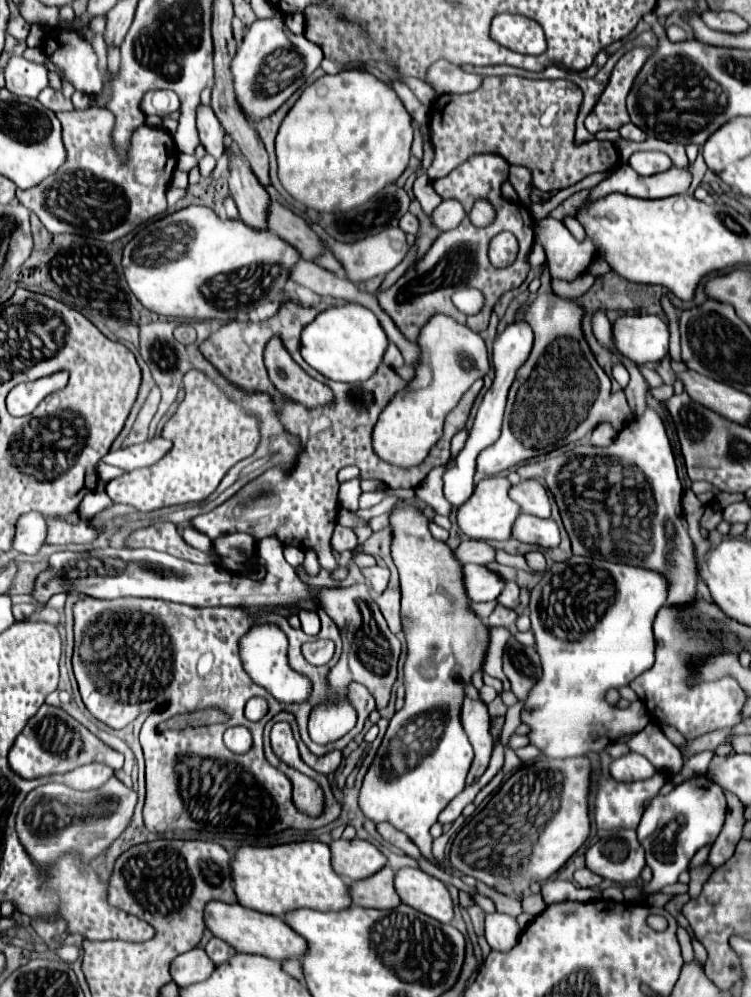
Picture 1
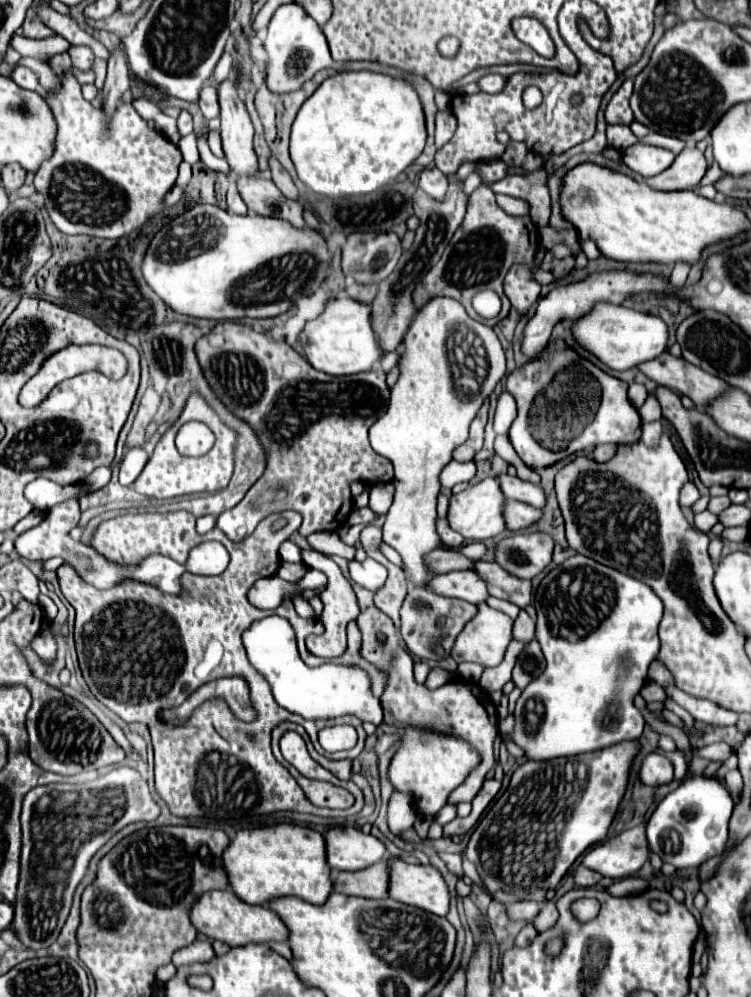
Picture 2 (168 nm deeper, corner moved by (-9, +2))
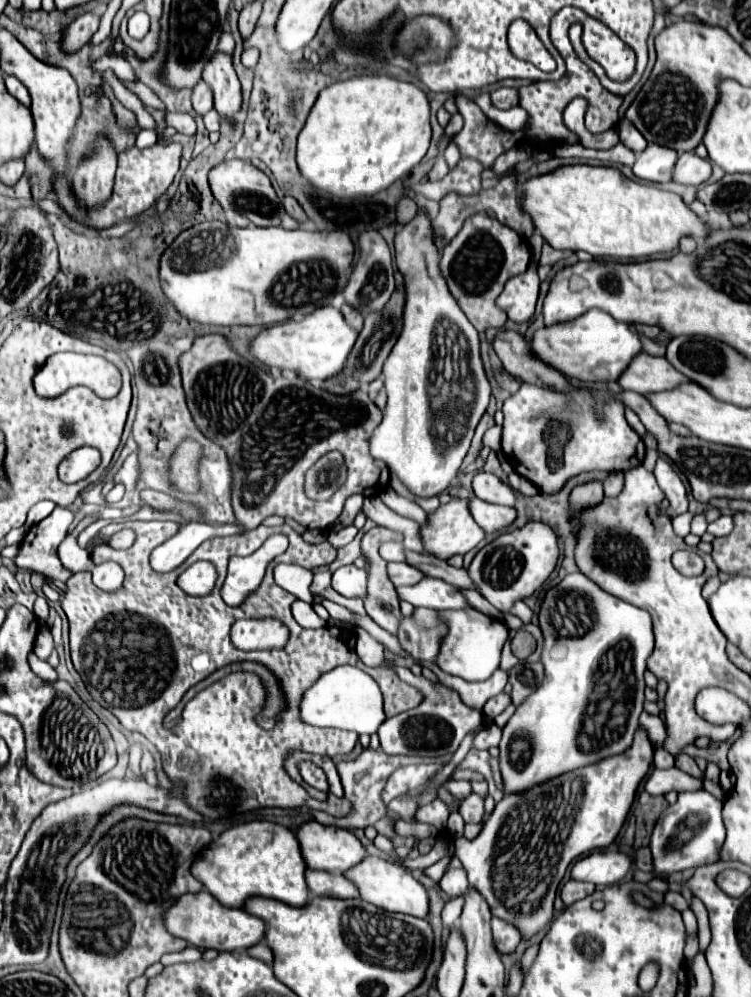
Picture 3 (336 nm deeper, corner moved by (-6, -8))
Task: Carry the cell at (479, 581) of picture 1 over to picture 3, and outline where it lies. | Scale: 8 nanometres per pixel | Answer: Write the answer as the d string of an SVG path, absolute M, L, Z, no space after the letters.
M425 577L423 581L419 581L419 585L399 587L397 593L401 599L409 601L413 607L427 607L427 609L435 609L435 611L469 607L467 599L463 597L463 593L459 589L455 589L453 585L449 585L445 581L431 579L431 577Z

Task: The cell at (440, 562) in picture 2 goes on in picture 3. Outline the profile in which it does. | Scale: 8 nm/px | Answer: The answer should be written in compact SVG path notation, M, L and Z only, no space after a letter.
M389 563L387 565L387 571L391 575L391 581L397 585L397 587L403 587L403 585L417 585L421 579L425 579L425 575L409 565L409 563Z

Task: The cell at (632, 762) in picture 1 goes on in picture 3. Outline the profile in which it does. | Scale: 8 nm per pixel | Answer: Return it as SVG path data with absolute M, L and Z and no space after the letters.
M669 767L669 769L653 769L653 773L649 775L649 781L645 783L645 791L649 791L651 795L665 795L669 791L687 791L687 789L701 789L703 781L683 773L677 767Z

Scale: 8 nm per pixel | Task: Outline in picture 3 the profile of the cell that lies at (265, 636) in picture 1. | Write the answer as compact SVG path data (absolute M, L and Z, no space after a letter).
M335 667L333 671L323 673L313 687L309 687L299 701L299 717L307 725L315 727L335 727L355 733L377 733L379 725L385 719L383 701L379 685L371 675L357 667Z

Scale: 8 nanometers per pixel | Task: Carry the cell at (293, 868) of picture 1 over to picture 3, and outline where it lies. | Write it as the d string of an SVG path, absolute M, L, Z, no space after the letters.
M251 821L227 829L209 845L209 851L195 861L195 869L191 869L219 903L239 909L245 907L249 897L267 897L293 907L305 907L311 899L305 871L307 863L301 855L297 835L269 821Z

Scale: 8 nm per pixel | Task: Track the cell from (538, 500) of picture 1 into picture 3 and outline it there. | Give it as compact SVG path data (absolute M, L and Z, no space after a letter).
M483 471L477 473L477 477L473 479L473 491L479 499L487 503L507 505L507 507L515 507L517 503L517 493L491 473L483 473Z

